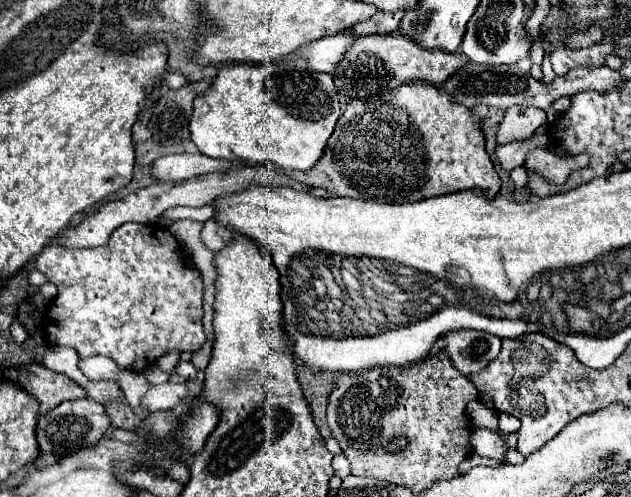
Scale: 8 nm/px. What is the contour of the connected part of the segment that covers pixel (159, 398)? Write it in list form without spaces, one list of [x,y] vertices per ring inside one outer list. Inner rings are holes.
[[[158,384],[158,386],[150,386],[148,392],[142,396],[140,406],[146,412],[158,412],[158,410],[172,410],[174,406],[178,406],[180,398],[186,396],[186,386],[184,384]]]

